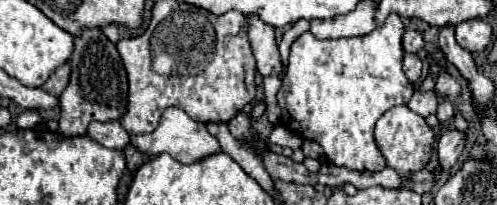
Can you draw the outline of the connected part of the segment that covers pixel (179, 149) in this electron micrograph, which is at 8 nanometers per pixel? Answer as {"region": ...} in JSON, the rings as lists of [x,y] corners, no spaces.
{"region":[[[166,108],[162,118],[160,118],[160,124],[158,128],[152,132],[152,134],[140,134],[140,136],[130,136],[130,144],[134,148],[138,148],[140,152],[148,154],[148,156],[158,156],[162,152],[168,152],[174,160],[178,162],[184,162],[184,164],[190,164],[190,162],[196,162],[204,156],[210,156],[214,152],[220,150],[218,146],[218,140],[214,136],[208,134],[206,130],[206,124],[204,122],[194,122],[184,110],[180,108]]]}

